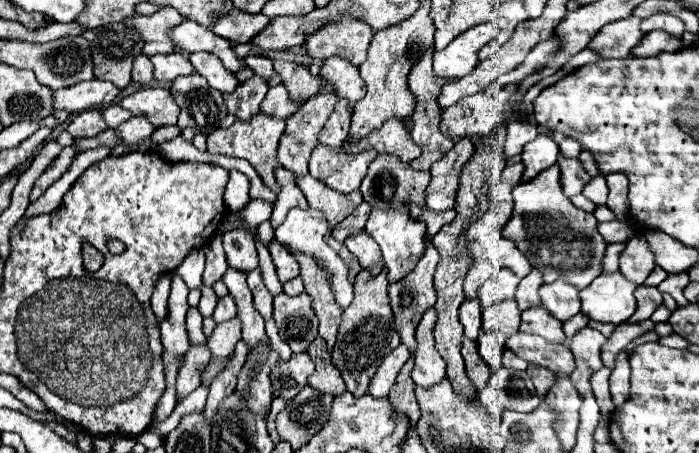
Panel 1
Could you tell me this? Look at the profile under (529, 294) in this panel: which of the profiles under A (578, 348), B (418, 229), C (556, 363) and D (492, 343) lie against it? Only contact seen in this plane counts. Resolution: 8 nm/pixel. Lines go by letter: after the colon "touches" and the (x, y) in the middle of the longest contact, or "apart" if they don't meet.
A: apart
B: apart
C: apart
D: apart

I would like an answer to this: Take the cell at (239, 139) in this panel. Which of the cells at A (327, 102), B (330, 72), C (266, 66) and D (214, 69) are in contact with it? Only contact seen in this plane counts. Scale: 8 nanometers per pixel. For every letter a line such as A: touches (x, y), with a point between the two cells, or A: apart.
A: touches (279, 141)
B: apart
C: apart
D: apart

